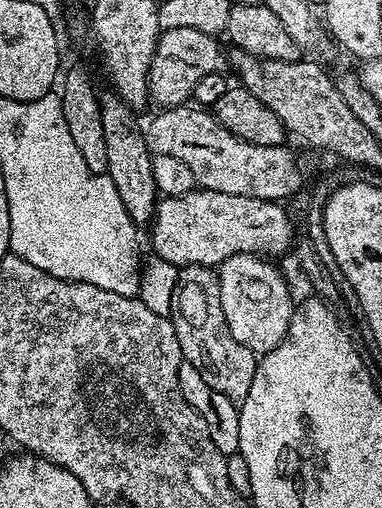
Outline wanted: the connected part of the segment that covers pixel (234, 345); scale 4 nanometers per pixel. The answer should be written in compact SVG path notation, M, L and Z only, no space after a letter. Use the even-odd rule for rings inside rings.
M208 265L180 266L175 295L171 295L171 320L182 358L199 367L199 375L203 375L219 395L227 395L227 399L238 403L245 401L247 391L251 391L251 379L255 379L259 357L243 347L243 343L231 335L231 327L227 327L223 303L219 299L216 268Z

